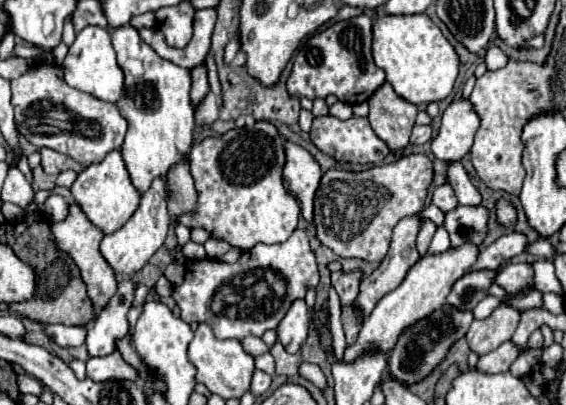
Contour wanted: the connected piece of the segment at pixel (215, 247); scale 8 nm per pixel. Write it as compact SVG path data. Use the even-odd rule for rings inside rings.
M210 237L210 239L204 243L204 247L206 247L206 255L208 255L208 257L220 259L220 257L230 249L230 243L226 243L224 239L214 239L214 237Z

